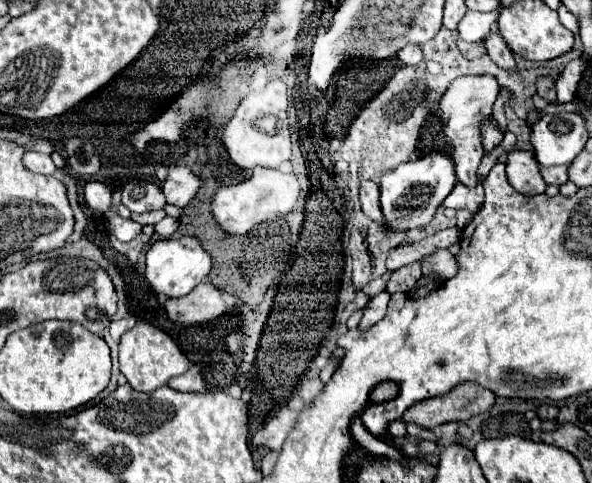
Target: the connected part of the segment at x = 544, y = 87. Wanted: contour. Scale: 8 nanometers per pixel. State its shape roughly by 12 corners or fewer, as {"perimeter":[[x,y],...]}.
{"perimeter":[[540,76],[536,92],[548,102],[556,100],[556,80]]}

